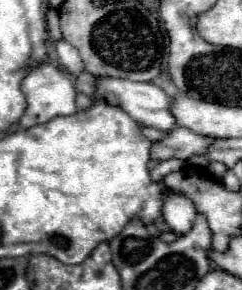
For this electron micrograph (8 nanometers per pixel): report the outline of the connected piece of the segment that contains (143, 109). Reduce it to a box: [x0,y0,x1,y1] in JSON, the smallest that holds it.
[97,78,177,132]

